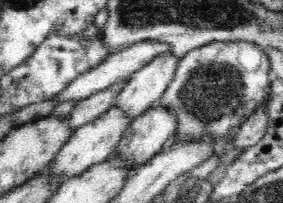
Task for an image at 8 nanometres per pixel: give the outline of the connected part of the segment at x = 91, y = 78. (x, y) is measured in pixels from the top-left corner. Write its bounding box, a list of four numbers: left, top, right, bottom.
[58,41,171,101]

